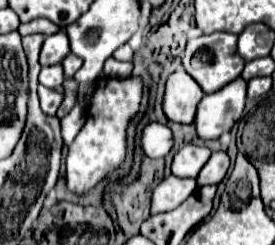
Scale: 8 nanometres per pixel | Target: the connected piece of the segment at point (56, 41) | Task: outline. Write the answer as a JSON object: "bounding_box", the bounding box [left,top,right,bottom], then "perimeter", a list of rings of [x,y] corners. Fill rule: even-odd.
{"bounding_box":[41,30,71,66],"perimeter":[[[63,30],[53,36],[47,36],[43,42],[43,48],[41,48],[41,66],[59,64],[69,52],[71,52],[69,38]]]}

